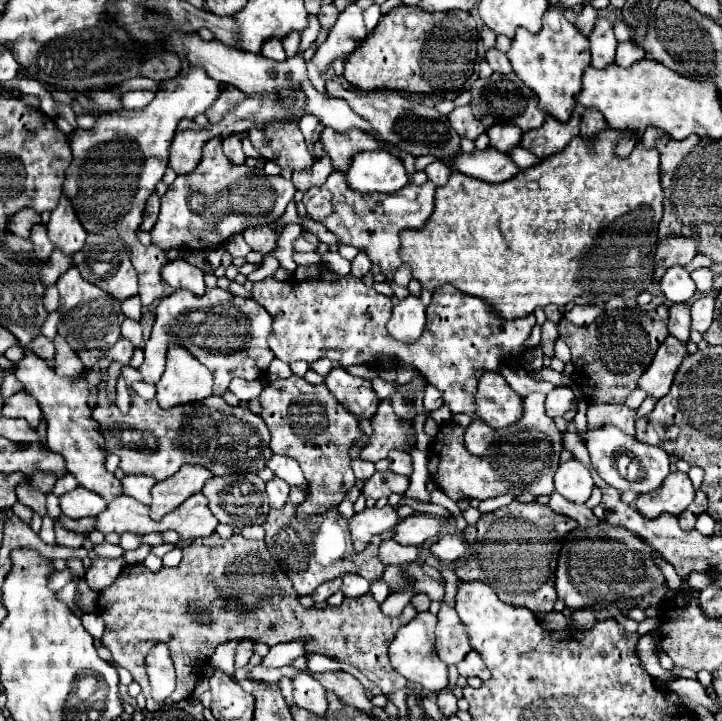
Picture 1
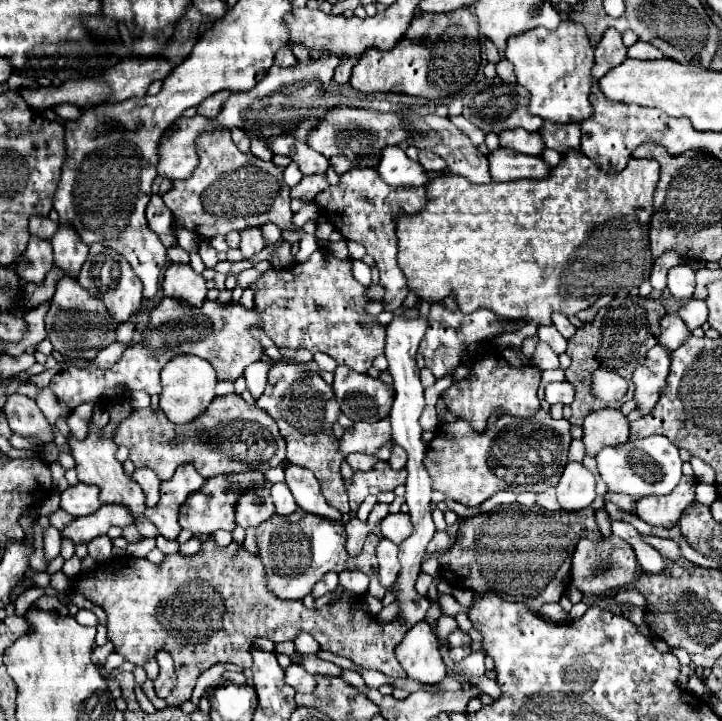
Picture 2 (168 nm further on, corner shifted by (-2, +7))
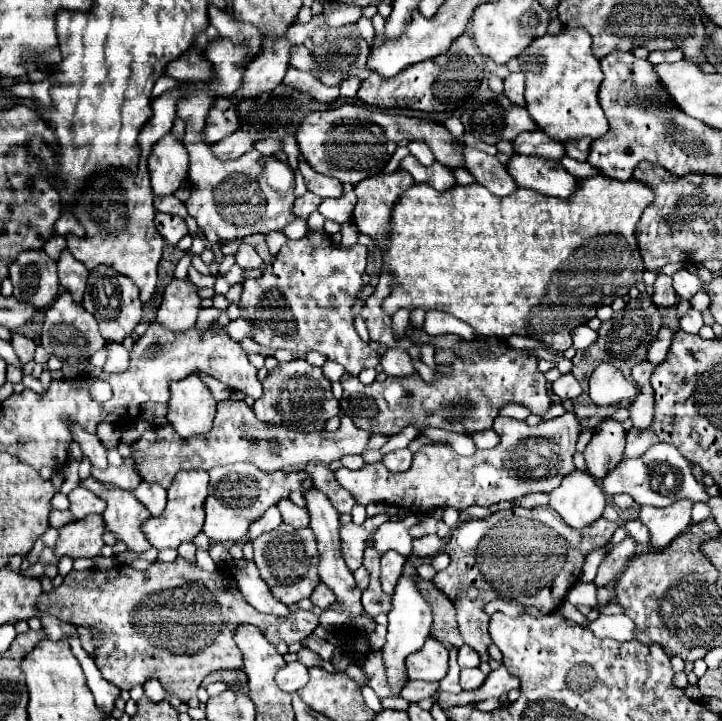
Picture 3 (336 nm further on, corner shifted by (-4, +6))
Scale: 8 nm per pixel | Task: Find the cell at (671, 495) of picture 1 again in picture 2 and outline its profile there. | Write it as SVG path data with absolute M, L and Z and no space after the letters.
M683 477L677 489L665 497L643 497L637 501L637 515L653 527L675 527L689 505L695 503L695 481Z

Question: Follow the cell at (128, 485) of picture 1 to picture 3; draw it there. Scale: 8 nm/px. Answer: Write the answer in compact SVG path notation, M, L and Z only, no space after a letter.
M141 482L133 494L137 496L139 502L143 502L147 506L147 510L151 512L151 516L159 516L165 508L165 502L167 502L167 494L165 494L165 488L155 484L155 482Z

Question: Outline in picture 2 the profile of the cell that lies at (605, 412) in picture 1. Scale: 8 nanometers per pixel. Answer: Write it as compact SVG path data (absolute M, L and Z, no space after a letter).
M619 409L593 411L583 421L583 443L589 457L607 445L623 445L629 439L629 421Z

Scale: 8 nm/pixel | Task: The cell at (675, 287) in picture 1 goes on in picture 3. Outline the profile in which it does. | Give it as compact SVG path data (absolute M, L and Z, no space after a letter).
M681 268L679 272L673 274L673 288L679 298L691 300L699 292L699 278L687 272L687 268Z

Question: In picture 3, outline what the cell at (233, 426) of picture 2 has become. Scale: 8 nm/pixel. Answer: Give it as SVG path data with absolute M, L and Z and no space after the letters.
M223 400L217 404L217 416L211 432L207 436L179 438L169 424L151 426L143 432L139 440L131 444L131 458L135 460L137 472L147 482L159 482L163 488L169 488L173 476L181 470L201 468L211 470L213 466L225 466L235 462L247 462L259 466L263 472L275 472L285 466L299 466L305 462L333 462L341 460L347 454L363 454L367 450L371 434L359 430L349 416L341 418L341 428L337 432L295 432L285 426L271 426L255 418L253 410L245 402Z

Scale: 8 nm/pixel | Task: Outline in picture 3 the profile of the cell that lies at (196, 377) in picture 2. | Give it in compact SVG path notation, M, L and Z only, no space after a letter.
M191 374L179 382L171 382L171 398L167 422L183 438L207 434L215 420L215 398L207 384Z

